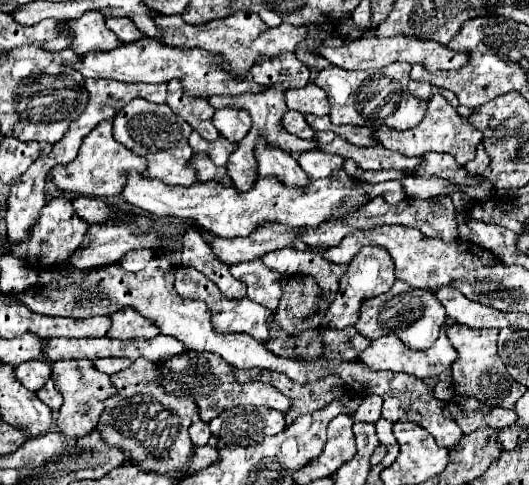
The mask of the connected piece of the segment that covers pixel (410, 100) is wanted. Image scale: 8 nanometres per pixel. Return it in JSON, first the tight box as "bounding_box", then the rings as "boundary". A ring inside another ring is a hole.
{"bounding_box":[315,64,427,130],"boundary":[[[389,64],[389,68],[381,70],[363,70],[363,72],[347,72],[343,68],[327,66],[325,70],[315,74],[315,84],[327,92],[331,112],[329,118],[333,124],[353,124],[353,126],[369,126],[381,128],[389,126],[393,130],[409,130],[423,120],[423,112],[427,110],[427,102],[409,94],[409,64]]]}

